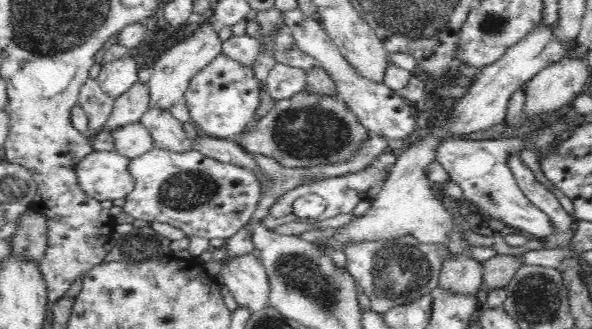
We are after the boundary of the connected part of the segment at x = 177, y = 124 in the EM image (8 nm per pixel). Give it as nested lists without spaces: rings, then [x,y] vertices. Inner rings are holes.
[[[148,109],[140,123],[150,131],[156,148],[176,153],[195,150],[195,140],[187,139],[183,123],[175,119],[169,110]]]

